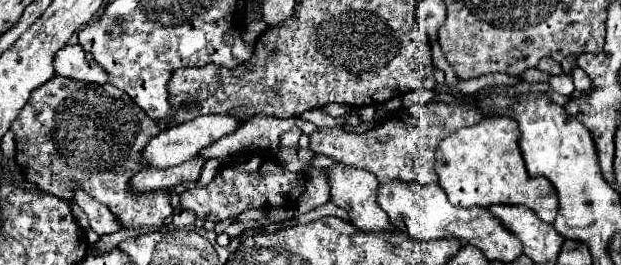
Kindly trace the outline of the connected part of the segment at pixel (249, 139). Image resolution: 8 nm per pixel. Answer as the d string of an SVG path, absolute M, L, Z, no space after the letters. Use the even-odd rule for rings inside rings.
M254 117L246 125L242 123L234 133L202 149L198 157L202 159L216 157L220 161L228 161L232 157L238 157L244 151L276 151L280 147L280 135L292 127L300 128L307 135L318 129L316 125L301 117L289 119Z

